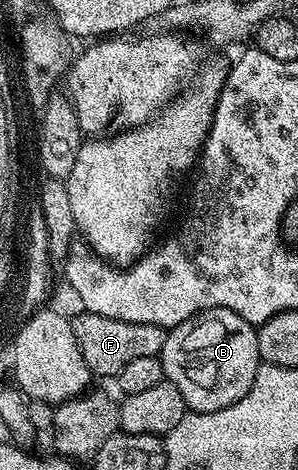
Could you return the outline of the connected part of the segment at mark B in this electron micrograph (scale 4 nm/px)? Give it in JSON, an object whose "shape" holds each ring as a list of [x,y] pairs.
{"shape":[[[221,307],[198,313],[194,318],[171,328],[166,337],[166,345],[162,345],[158,358],[165,380],[173,383],[182,393],[185,408],[202,413],[214,413],[218,409],[226,409],[226,405],[234,405],[234,401],[241,399],[250,385],[254,385],[256,370],[261,365],[256,327],[238,317],[238,313]]]}

